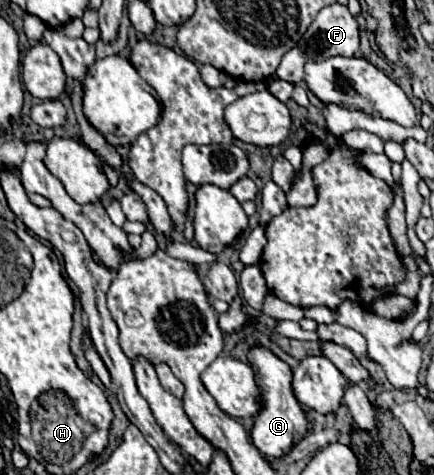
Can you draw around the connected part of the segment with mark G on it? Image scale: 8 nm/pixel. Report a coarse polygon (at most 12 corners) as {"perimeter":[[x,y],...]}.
{"perimeter":[[266,348],[248,360],[262,390],[252,442],[282,458],[314,420],[292,392],[292,370]]}

